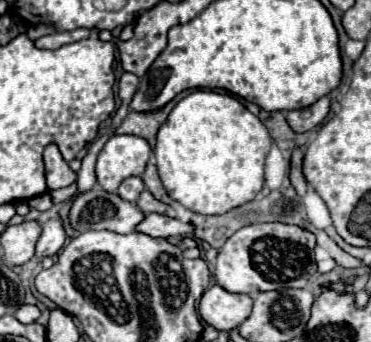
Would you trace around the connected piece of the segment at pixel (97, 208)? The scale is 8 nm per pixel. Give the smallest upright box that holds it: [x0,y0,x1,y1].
[68,187,144,233]

